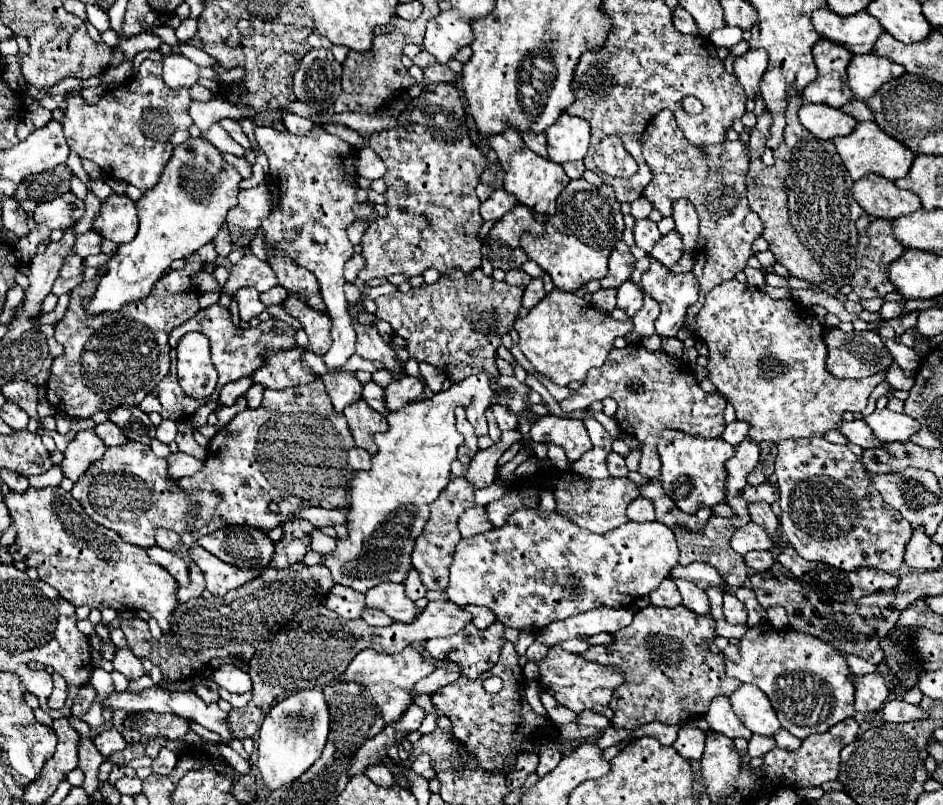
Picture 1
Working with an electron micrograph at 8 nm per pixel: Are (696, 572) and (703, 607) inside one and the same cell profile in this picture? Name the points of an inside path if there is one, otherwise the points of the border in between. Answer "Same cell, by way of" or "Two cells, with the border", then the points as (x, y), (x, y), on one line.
Two cells, with the border (671, 577), (681, 577), (687, 579), (688, 581), (691, 581), (694, 585), (697, 585), (700, 589), (703, 589), (706, 592)

